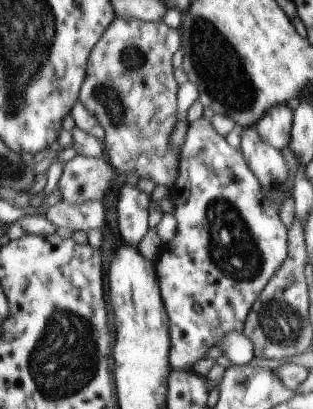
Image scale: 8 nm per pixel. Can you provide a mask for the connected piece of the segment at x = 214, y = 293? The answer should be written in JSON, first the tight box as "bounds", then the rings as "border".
{"bounds":[156,118,290,373],"border":[[[201,118],[190,123],[188,129],[180,153],[179,176],[170,190],[177,207],[174,215],[178,232],[162,249],[156,267],[171,321],[172,367],[193,373],[193,365],[212,355],[227,333],[244,331],[255,302],[290,257],[290,238],[288,228],[279,217],[279,205],[263,191],[263,185],[247,163],[242,149],[229,145],[212,120]]]}

